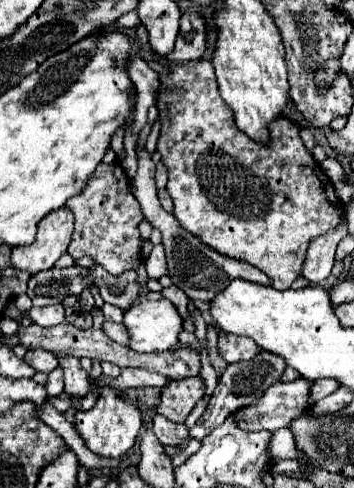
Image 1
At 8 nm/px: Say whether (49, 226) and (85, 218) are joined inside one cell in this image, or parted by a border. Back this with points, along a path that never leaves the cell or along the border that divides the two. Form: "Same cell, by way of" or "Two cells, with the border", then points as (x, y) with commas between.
Two cells, with the border (65, 206), (68, 206), (68, 209), (74, 214), (75, 217), (75, 229), (72, 235), (70, 246), (68, 247), (67, 251)

